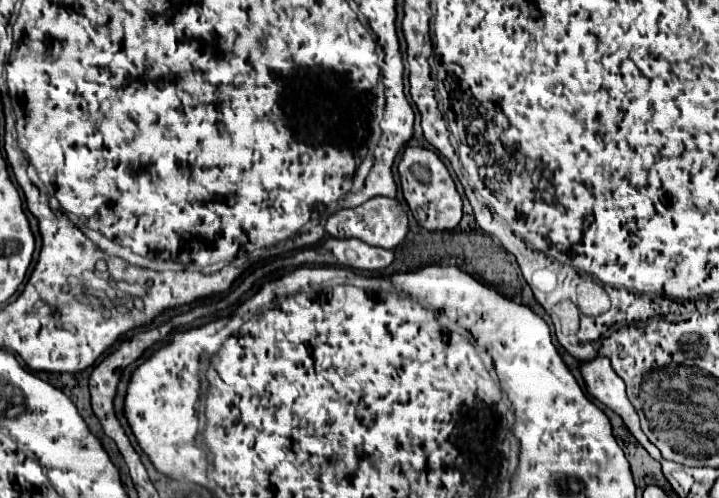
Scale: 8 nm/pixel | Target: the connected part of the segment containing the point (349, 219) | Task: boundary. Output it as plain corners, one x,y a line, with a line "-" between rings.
377,196
357,208
343,208
343,210
335,212
333,216
329,216
325,228
331,236
341,238
341,240
357,238
357,240
363,240
365,244
375,244
379,248
395,250
395,246
399,246
409,232
409,220
407,220
407,212
403,210
399,200

